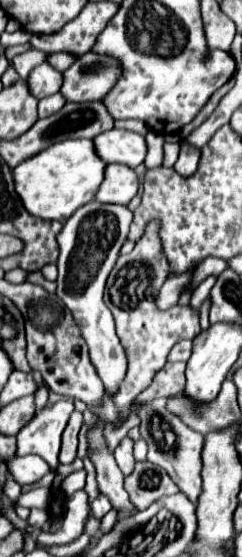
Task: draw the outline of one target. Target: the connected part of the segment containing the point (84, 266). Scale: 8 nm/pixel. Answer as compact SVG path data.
M93 200L93 204L85 204L85 208L79 208L69 220L65 220L57 236L59 276L57 276L55 294L73 312L77 326L81 328L81 334L89 346L89 356L93 360L93 366L105 386L105 392L111 396L117 394L121 380L125 378L127 356L117 340L113 316L103 302L103 290L105 290L105 280L117 260L117 254L123 242L127 240L131 218L133 214L127 206L101 204Z

